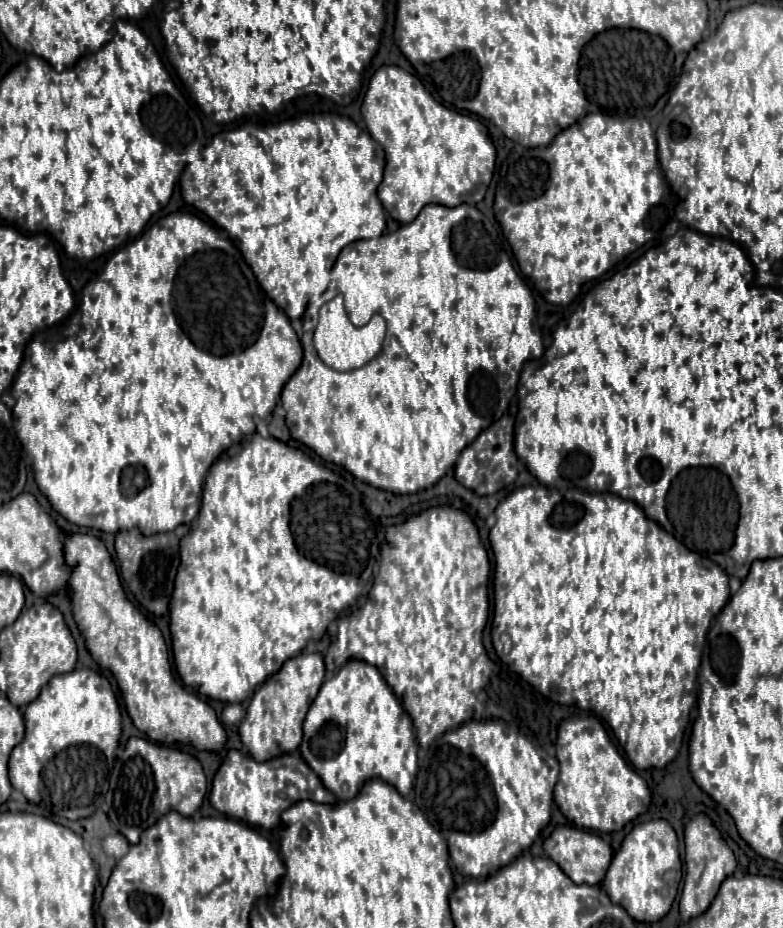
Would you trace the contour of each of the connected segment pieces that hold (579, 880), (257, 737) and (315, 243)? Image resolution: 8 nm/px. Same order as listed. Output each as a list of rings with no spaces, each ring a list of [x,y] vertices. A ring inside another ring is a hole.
[[[566,825],[552,831],[552,835],[544,841],[544,851],[576,885],[600,885],[606,877],[606,871],[614,855],[612,847],[596,833],[576,827],[566,827]]]
[[[302,653],[274,675],[268,677],[252,695],[246,717],[240,723],[240,739],[246,745],[248,753],[256,761],[268,761],[272,757],[278,757],[282,753],[294,753],[302,743],[302,723],[306,719],[306,713],[318,695],[318,689],[324,683],[324,659],[320,653]]]
[[[326,113],[270,127],[248,123],[240,129],[218,133],[202,151],[202,159],[186,167],[180,187],[188,205],[226,229],[268,297],[290,319],[300,319],[310,297],[328,289],[330,271],[338,253],[354,241],[374,239],[384,233],[386,217],[376,197],[376,189],[384,177],[384,165],[384,149],[370,139],[370,133],[360,131],[346,117]]]

